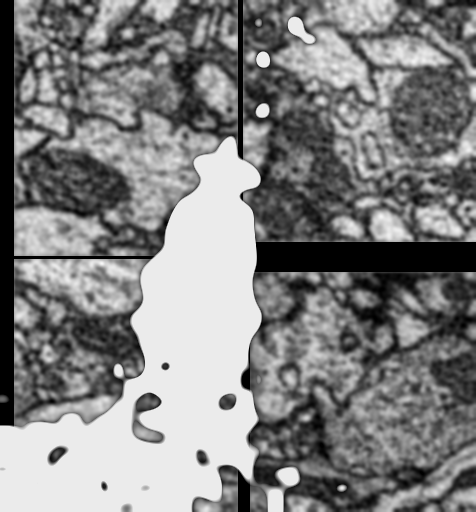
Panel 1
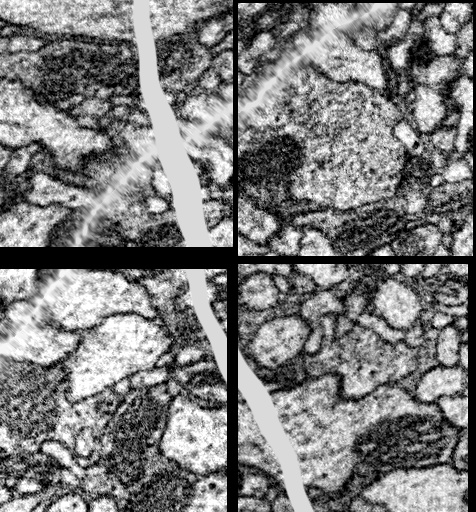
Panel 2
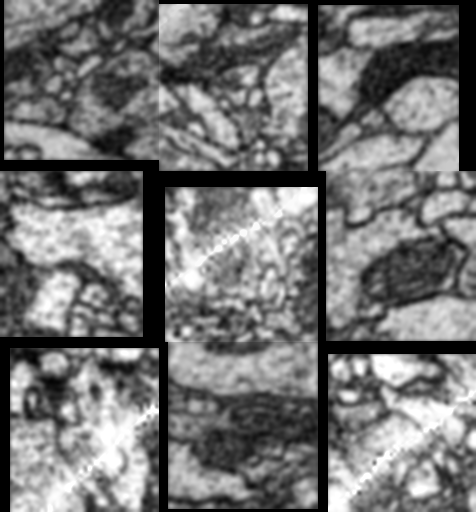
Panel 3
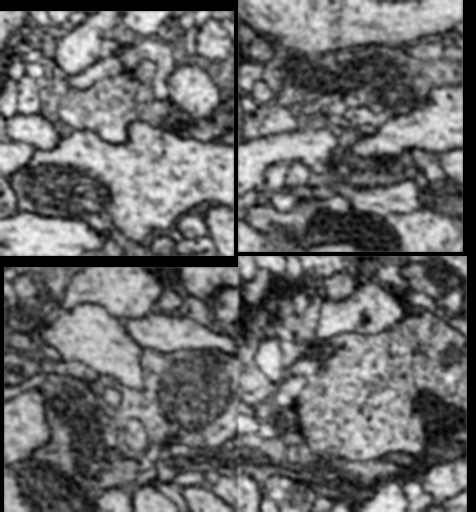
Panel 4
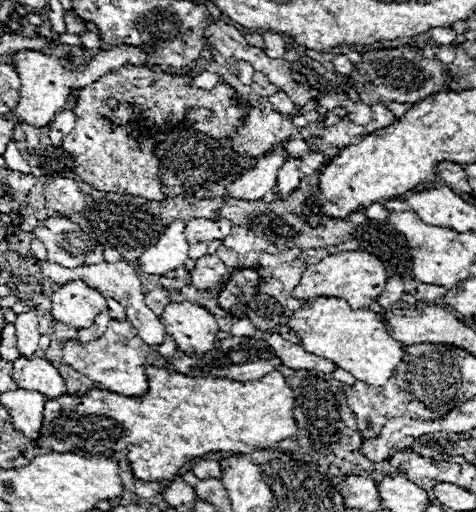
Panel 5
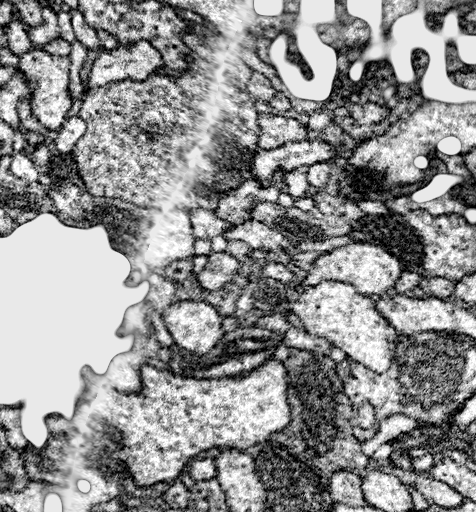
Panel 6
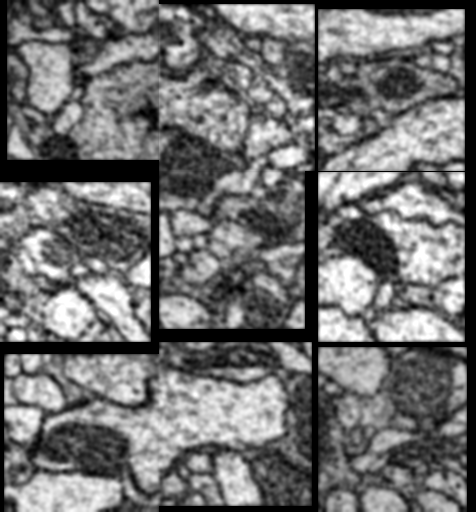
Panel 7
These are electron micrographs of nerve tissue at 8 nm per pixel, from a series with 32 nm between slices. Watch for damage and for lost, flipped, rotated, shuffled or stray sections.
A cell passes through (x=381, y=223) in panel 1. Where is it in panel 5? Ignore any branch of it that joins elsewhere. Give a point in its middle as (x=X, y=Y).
(x=406, y=500)

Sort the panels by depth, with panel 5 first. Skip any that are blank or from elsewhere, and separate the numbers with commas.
5, 7, 6, 2, 4, 3, 1

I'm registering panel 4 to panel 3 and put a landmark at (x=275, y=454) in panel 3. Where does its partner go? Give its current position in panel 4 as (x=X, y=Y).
(x=355, y=105)

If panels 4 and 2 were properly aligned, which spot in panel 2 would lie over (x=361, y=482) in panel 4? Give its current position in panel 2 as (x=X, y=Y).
(x=346, y=231)

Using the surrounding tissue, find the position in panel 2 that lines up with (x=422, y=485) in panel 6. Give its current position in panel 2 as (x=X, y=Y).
(x=24, y=506)

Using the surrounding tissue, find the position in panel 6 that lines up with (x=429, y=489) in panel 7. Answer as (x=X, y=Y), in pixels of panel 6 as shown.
(x=433, y=478)

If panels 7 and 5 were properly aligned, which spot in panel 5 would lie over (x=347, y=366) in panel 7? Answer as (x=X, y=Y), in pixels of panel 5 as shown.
(x=352, y=352)

